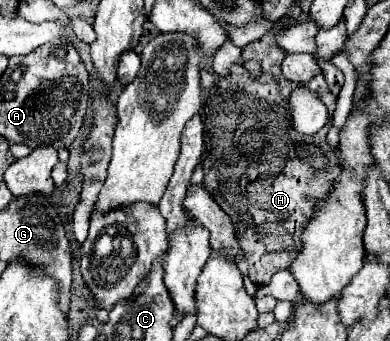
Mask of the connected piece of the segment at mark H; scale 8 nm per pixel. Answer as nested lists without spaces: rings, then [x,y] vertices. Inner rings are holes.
[[[274,26],[260,40],[244,46],[240,64],[232,68],[232,74],[228,78],[220,78],[218,84],[210,88],[208,100],[204,104],[204,186],[208,192],[212,192],[212,198],[218,202],[218,206],[232,218],[240,250],[244,252],[250,266],[248,276],[256,286],[266,286],[276,272],[290,268],[292,260],[300,254],[302,232],[306,224],[312,220],[316,204],[332,192],[336,178],[342,172],[338,150],[326,142],[330,124],[326,124],[320,132],[312,136],[300,134],[292,126],[290,94],[296,88],[296,84],[282,76],[280,64],[286,58],[286,54],[274,42],[274,32],[282,28],[284,26]],[[252,58],[258,60],[262,66],[258,78],[252,78],[242,64]]]

